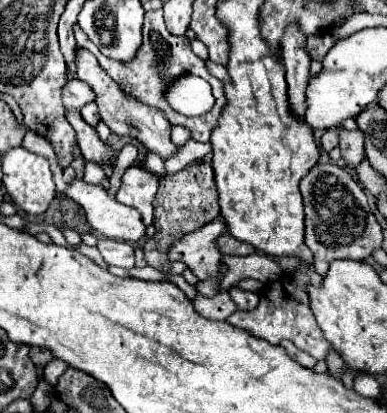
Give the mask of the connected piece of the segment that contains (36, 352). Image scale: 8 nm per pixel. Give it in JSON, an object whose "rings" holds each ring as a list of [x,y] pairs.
{"rings":[[[31,347],[29,357],[31,357],[31,361],[33,361],[35,365],[47,365],[47,363],[53,359],[51,351],[49,351],[49,349],[41,349],[41,347]]]}

